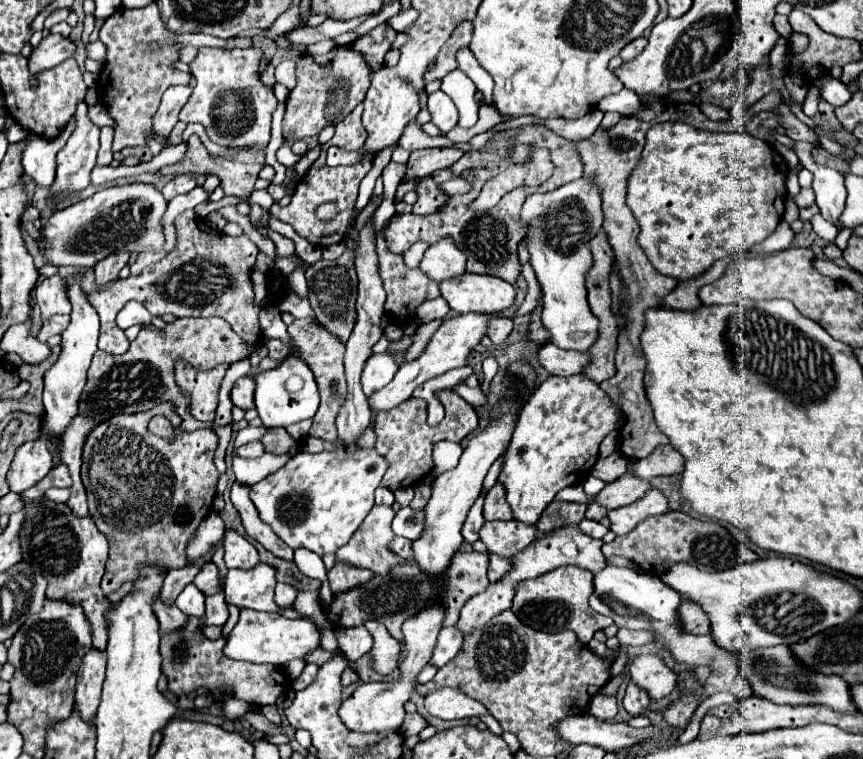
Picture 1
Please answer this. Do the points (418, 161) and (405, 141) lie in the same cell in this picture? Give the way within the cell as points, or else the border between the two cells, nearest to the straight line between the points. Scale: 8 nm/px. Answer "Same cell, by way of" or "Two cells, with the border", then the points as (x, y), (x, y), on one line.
Two cells, with the border (411, 153), (416, 150), (433, 147), (456, 147), (462, 149), (465, 153)

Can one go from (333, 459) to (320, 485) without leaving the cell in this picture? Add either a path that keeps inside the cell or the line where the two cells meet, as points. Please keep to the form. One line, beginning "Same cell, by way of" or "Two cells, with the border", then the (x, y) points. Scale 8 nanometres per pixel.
Same cell, by way of (331, 475)

